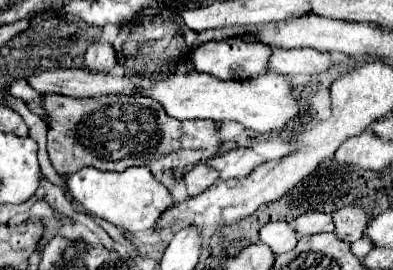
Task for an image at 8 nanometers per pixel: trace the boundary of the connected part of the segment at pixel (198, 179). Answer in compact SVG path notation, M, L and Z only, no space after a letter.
M198 163L192 171L184 175L184 183L188 189L188 195L200 195L204 189L208 189L212 183L216 183L216 171L208 169L206 163Z

